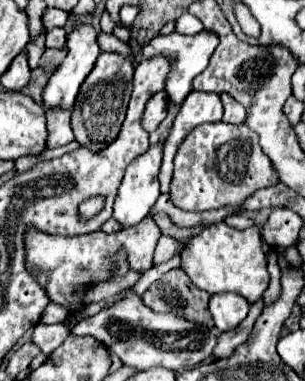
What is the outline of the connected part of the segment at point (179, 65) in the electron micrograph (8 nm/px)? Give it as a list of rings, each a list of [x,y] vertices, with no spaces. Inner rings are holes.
[[[198,32],[192,36],[184,36],[184,34],[166,34],[166,36],[156,36],[152,38],[148,44],[140,46],[140,54],[172,54],[172,70],[168,74],[168,82],[166,82],[166,92],[168,98],[176,104],[180,104],[188,92],[192,90],[192,80],[196,74],[200,74],[202,70],[206,70],[208,66],[208,58],[212,56],[214,48],[218,46],[218,36],[214,36],[214,32]]]

